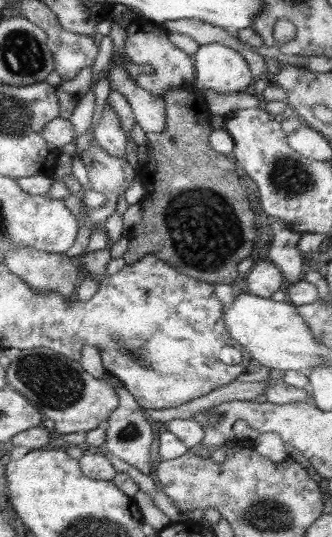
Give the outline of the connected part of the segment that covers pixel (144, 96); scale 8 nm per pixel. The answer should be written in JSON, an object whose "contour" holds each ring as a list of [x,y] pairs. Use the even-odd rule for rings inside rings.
{"contour":[[[111,63],[111,69],[105,73],[110,81],[111,91],[121,92],[131,106],[135,122],[144,132],[163,132],[167,125],[165,100],[139,87],[120,63]]]}

